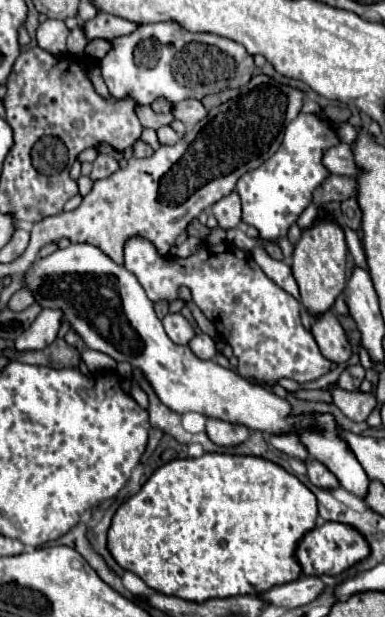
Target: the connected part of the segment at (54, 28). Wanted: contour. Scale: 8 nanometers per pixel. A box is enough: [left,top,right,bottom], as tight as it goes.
[37,19,69,57]

